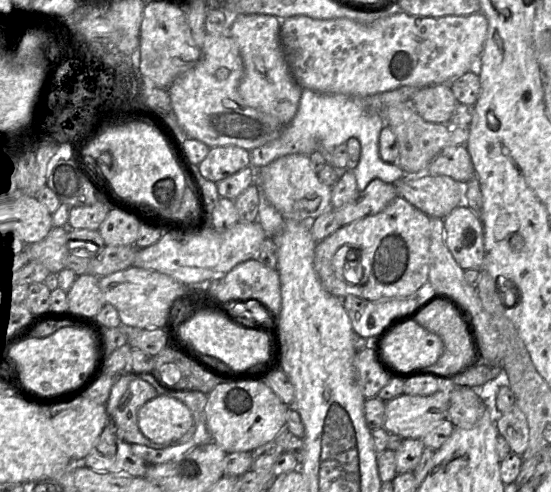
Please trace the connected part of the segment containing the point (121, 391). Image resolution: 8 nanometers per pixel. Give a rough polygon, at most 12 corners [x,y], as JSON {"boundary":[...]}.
{"boundary":[[126,371],[116,377],[105,404],[118,436],[154,449],[138,427],[138,409],[158,395]]}

